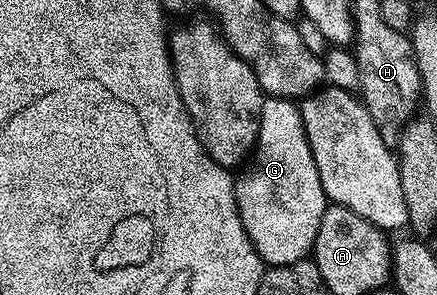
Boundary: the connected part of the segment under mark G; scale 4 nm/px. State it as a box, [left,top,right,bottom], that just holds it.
[234,98,328,267]

